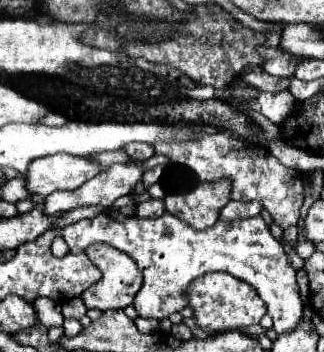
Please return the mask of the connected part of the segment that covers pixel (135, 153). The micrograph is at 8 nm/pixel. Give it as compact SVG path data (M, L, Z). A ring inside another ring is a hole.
M127 144L125 150L133 160L149 160L155 154L155 148L149 144Z

